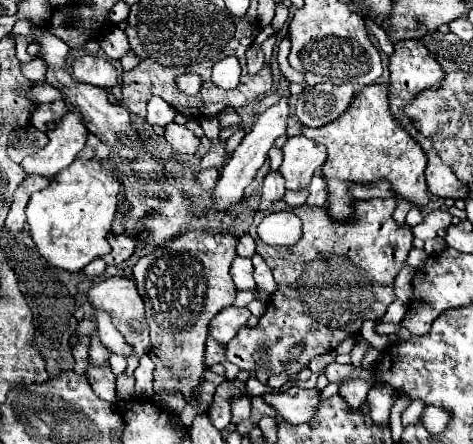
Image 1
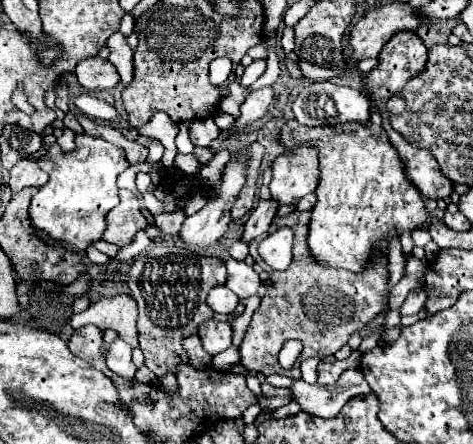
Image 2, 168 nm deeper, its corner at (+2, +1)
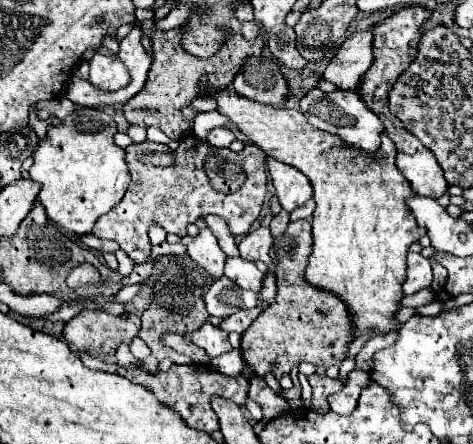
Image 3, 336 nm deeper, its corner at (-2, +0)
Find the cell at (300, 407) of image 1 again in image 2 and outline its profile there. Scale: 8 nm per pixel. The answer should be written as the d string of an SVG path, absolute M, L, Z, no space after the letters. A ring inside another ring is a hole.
M347 369L339 377L339 381L333 383L333 387L309 385L303 379L297 379L291 385L291 393L293 401L301 405L301 411L323 419L331 419L351 397L371 393L371 387L359 369Z

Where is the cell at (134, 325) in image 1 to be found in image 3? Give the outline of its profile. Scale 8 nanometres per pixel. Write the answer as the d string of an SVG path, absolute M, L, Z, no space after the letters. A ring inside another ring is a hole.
M83 310L81 314L77 314L73 320L65 324L63 340L69 346L73 346L77 352L85 352L91 356L101 356L101 354L111 356L121 342L129 344L139 334L139 328L141 328L141 318L135 314L129 314L125 318L125 316L113 316L101 310Z

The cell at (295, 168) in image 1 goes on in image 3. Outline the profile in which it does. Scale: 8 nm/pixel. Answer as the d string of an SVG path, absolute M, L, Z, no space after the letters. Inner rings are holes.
M267 158L267 170L271 174L271 182L275 186L279 204L285 212L293 212L313 196L309 178L301 174L297 168L283 164L279 160Z

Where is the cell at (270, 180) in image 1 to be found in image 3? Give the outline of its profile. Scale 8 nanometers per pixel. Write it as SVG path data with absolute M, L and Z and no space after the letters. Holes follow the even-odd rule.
M257 228L253 232L249 232L241 244L239 244L239 252L241 252L241 258L245 260L251 260L251 262L267 262L269 270L275 271L273 266L273 260L269 258L269 248L273 246L273 236L269 232L269 228Z

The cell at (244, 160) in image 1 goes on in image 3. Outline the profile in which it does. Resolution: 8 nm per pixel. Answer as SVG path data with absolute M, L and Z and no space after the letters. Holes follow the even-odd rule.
M209 228L201 230L201 234L193 238L193 242L187 246L187 254L195 264L199 264L209 274L213 282L223 278L223 264L227 256L219 248L217 238Z

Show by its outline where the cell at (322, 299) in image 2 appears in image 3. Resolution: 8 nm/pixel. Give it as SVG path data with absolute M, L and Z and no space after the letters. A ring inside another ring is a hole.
M311 218L305 220L297 220L291 222L285 236L285 246L281 246L281 250L277 252L277 298L275 304L271 304L269 308L263 310L263 314L259 314L253 324L245 330L245 334L241 336L241 356L245 360L245 364L251 366L251 370L257 376L265 376L271 370L271 364L277 364L273 370L273 376L279 380L283 374L289 374L289 370L295 364L301 362L309 362L313 366L331 366L331 364L341 364L351 340L353 340L353 330L351 330L351 318L347 314L347 306L333 294L329 292L321 292L313 286L309 286L305 282L305 268L307 268L307 258L311 252Z

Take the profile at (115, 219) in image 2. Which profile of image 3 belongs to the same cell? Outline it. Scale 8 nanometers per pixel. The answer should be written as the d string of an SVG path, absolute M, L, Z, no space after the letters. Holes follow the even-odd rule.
M189 134L189 136L181 138L177 160L169 168L141 164L137 158L139 158L139 154L145 152L145 148L157 148L157 144L143 142L143 144L131 144L125 148L125 162L131 172L131 184L129 184L125 198L115 208L111 208L111 212L101 216L97 220L97 224L93 226L93 234L97 238L115 240L127 252L127 256L133 258L135 264L143 264L151 258L151 242L147 236L151 226L161 226L165 232L171 232L171 234L177 234L183 238L183 236L187 236L189 224L195 224L199 218L205 218L207 214L219 214L229 224L229 228L235 236L245 236L251 230L253 222L261 214L261 208L263 208L263 202L267 196L267 184L269 184L269 178L265 172L267 156L259 146L247 144L241 152L221 154L223 160L227 160L227 162L233 160L233 162L241 164L245 170L245 176L247 176L247 182L241 186L241 190L237 190L233 194L221 194L211 188L207 174L203 170L203 164L207 160L207 156L219 156L217 152L223 152L223 150L215 150L207 142L199 140L197 136Z

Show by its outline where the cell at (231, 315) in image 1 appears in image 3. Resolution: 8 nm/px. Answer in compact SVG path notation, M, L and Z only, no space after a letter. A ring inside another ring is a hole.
M205 322L197 332L193 332L191 340L199 348L203 348L211 358L217 358L217 356L233 350L229 340L227 340L227 332L209 324L209 322Z

